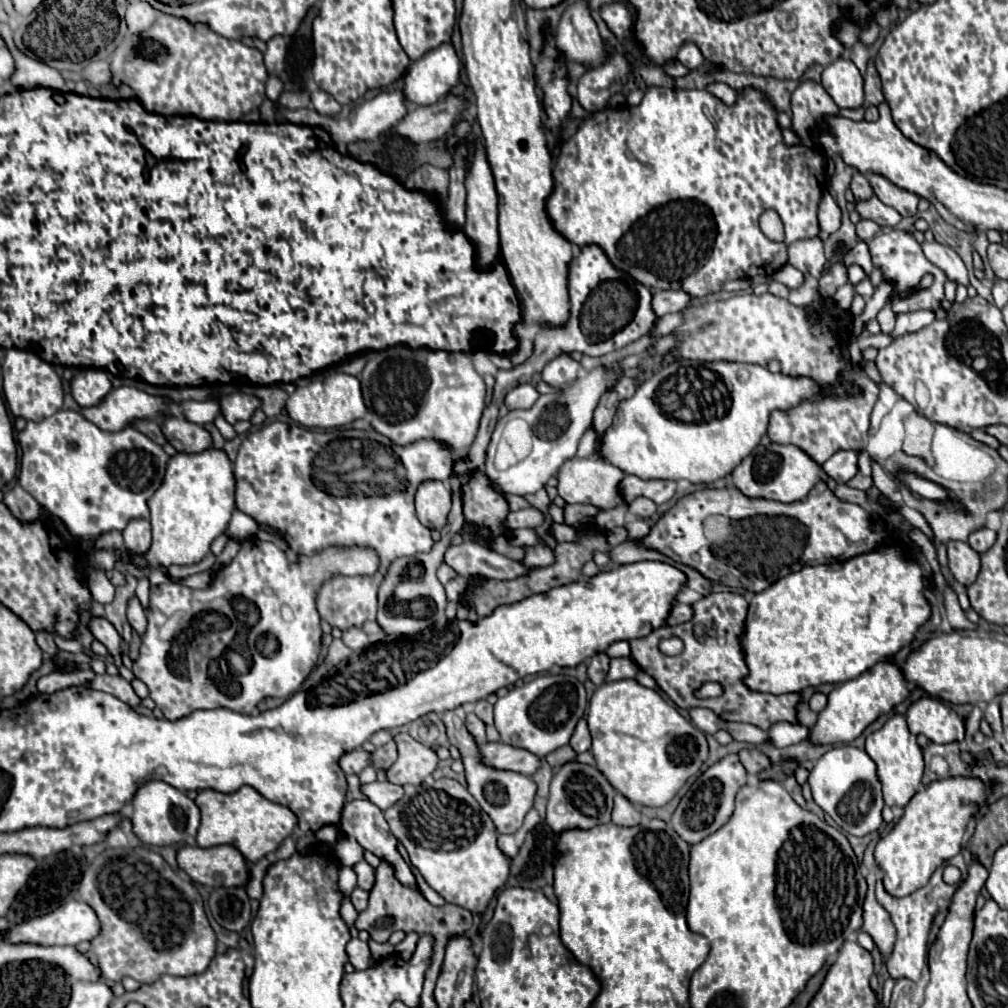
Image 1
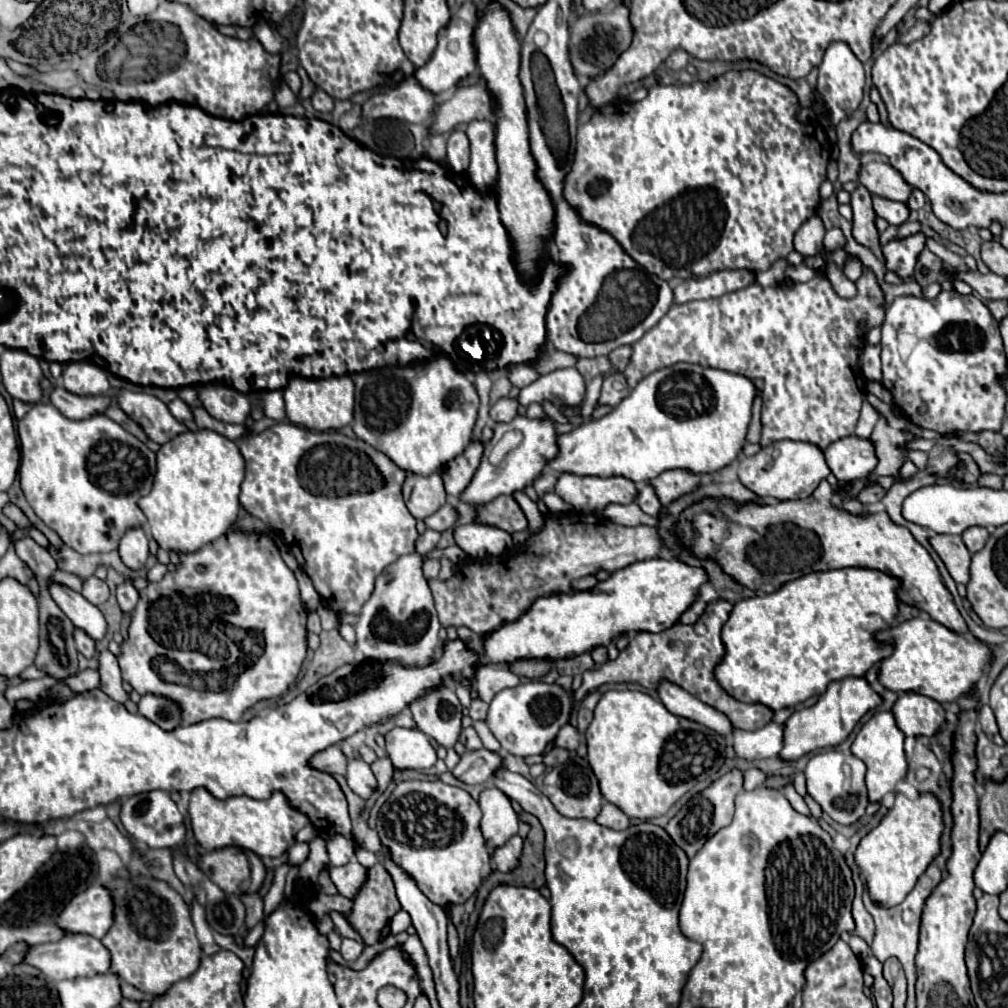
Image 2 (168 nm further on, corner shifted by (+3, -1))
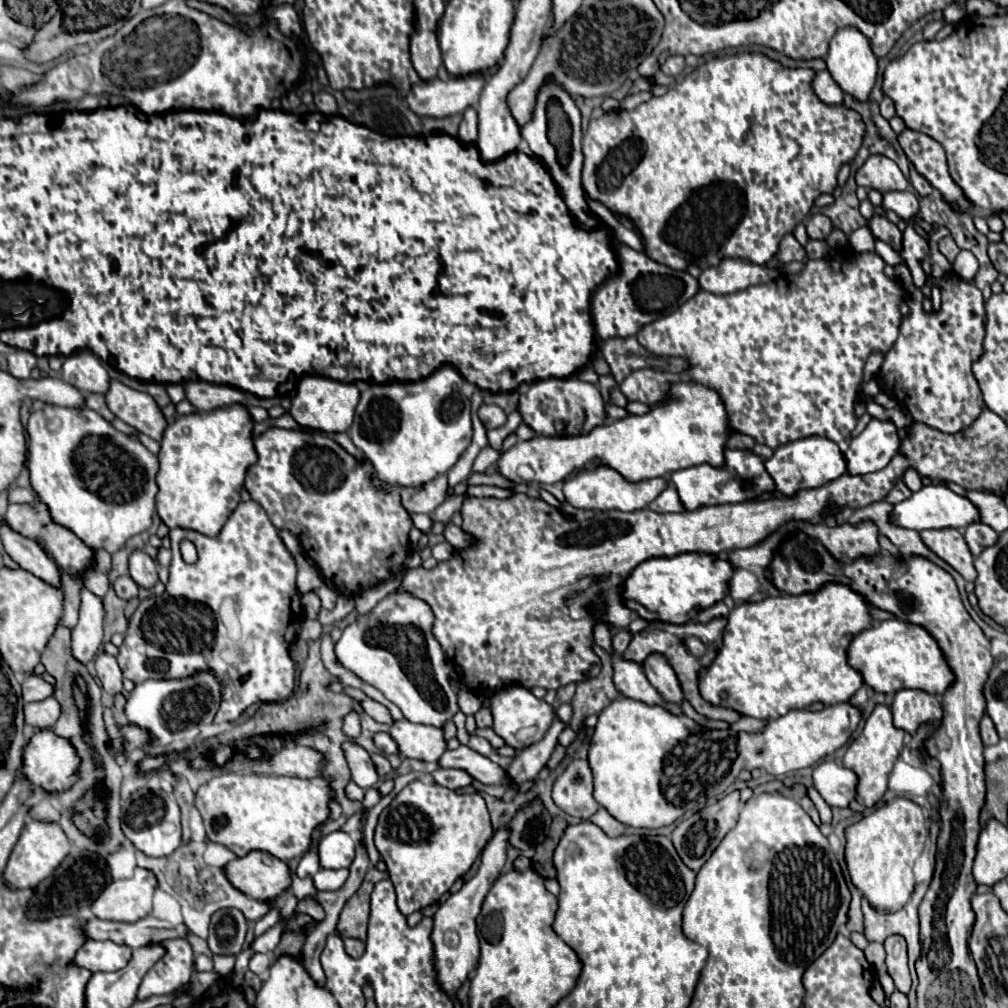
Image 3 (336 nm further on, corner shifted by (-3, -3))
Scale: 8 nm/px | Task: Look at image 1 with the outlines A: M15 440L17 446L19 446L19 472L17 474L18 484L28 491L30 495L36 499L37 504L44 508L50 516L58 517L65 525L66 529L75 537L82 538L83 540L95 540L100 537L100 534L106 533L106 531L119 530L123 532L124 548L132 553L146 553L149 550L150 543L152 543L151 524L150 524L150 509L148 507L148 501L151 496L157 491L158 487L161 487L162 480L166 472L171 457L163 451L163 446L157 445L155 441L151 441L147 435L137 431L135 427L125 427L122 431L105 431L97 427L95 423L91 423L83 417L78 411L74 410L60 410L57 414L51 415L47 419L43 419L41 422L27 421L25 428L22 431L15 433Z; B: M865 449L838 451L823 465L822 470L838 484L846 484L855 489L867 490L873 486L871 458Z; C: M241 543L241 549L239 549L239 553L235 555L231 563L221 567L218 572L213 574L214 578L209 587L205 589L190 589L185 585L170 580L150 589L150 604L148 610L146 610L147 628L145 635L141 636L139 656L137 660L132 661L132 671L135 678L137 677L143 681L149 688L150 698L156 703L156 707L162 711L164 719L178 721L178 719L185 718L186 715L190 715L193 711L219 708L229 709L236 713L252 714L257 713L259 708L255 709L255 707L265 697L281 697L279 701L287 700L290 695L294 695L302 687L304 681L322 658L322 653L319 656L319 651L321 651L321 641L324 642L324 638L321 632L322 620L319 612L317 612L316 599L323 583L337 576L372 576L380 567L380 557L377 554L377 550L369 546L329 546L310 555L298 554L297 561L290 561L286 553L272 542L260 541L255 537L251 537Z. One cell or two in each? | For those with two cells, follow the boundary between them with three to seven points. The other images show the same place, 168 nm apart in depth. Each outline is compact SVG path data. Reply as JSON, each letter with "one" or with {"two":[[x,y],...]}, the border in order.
{"A":{"two":[[149,520],[140,517],[133,518],[122,529],[123,531]]},"B":{"two":[[857,452],[856,472],[845,483]]},"C":"one"}

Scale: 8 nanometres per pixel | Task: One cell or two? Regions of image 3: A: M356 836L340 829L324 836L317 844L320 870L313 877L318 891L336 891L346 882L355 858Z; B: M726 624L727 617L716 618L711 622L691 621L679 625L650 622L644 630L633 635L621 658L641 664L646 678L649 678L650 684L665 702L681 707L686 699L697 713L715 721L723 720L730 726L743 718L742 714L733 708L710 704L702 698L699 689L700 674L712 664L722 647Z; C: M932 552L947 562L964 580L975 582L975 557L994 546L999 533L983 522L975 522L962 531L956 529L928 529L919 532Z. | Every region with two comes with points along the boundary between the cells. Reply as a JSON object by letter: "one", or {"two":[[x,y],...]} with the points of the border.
{"A":{"two":[[321,867],[346,867],[348,869]]},"B":{"two":[[641,665],[650,654],[659,653],[673,669],[685,698]]},"C":{"two":[[962,531],[967,547],[974,557]]}}

